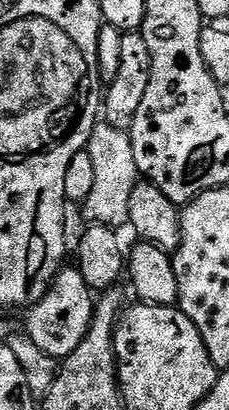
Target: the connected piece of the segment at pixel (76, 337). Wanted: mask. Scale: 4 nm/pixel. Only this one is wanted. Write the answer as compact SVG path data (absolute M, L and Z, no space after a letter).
M75 267L62 268L49 290L34 305L29 306L25 317L24 336L32 339L41 353L48 353L54 359L64 359L79 347L82 336L93 322L94 290L83 279Z

